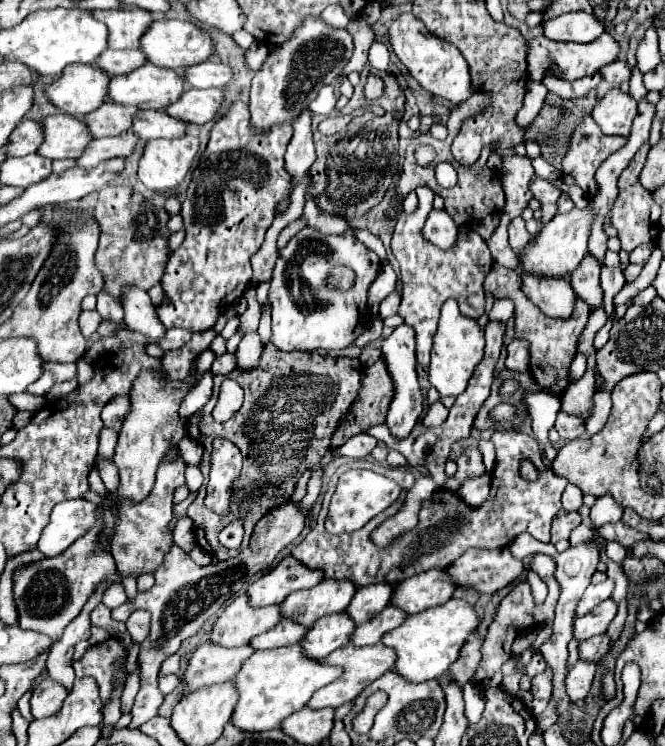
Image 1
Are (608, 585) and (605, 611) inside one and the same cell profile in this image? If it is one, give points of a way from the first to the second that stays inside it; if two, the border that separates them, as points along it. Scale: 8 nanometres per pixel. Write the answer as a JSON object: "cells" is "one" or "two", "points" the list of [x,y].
{"cells":"two","points":[[575,617],[582,617],[586,614],[589,614],[600,602],[604,602],[604,600],[607,600],[611,597]]}

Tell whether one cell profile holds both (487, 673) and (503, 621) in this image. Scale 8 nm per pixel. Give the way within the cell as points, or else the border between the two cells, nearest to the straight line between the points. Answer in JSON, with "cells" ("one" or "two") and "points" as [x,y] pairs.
{"cells":"one","points":[[496,648]]}

